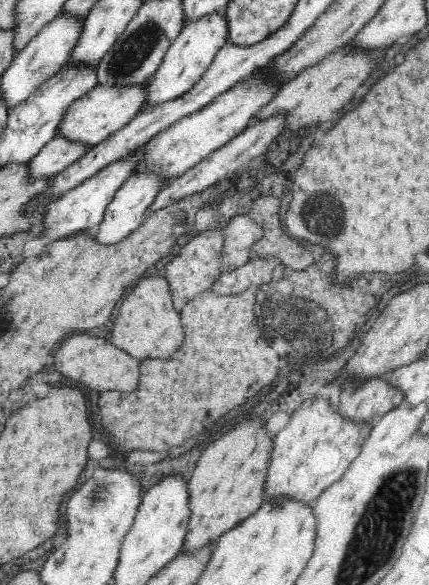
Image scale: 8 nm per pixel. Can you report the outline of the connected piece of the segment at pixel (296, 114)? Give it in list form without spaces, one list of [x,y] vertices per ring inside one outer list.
[[[348,42],[346,45],[343,45],[342,48],[336,48],[332,54],[328,54],[326,58],[320,60],[318,65],[306,69],[302,74],[296,76],[292,82],[285,84],[284,88],[282,88],[280,92],[277,92],[274,95],[274,98],[269,100],[255,114],[254,120],[250,122],[250,125],[254,122],[257,123],[260,120],[270,119],[270,116],[283,115],[285,116],[286,132],[296,132],[296,130],[300,130],[302,126],[311,128],[313,123],[316,122],[316,118],[318,118],[318,120],[326,118],[332,110],[342,108],[342,106],[354,96],[354,92],[358,90],[358,86],[362,86],[364,80],[370,76],[377,63],[383,59],[385,51],[390,47],[391,46],[388,46],[387,48],[374,48],[373,50],[358,51],[355,50],[355,48],[350,47],[350,42]]]

